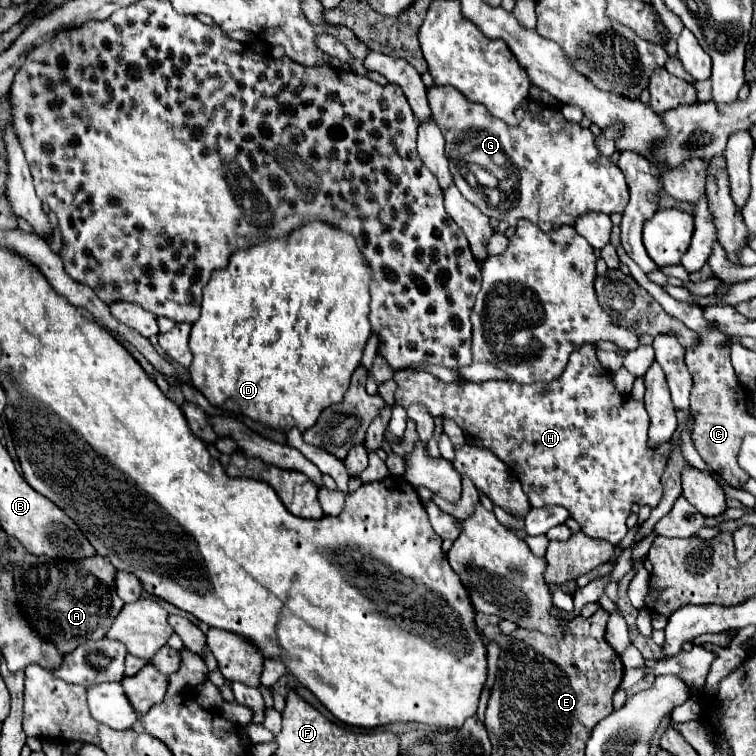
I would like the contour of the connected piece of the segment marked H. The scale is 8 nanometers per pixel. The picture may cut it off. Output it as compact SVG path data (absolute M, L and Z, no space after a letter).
M582 344L570 354L570 362L560 380L550 384L518 384L510 380L486 380L486 382L462 382L446 384L436 376L420 370L398 370L394 374L396 382L396 404L408 408L410 404L422 404L428 408L432 418L454 420L468 442L492 450L506 466L516 470L516 476L530 498L534 508L550 506L544 502L558 502L570 516L580 524L580 530L590 538L608 540L618 544L628 532L626 521L632 504L646 504L656 508L662 498L660 474L664 472L668 458L672 454L672 444L660 444L658 448L648 446L648 412L644 402L632 400L616 392L610 372L598 362L596 348L592 344Z

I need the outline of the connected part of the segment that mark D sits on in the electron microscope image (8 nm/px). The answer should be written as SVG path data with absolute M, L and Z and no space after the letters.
M310 222L304 228L294 230L294 234L286 238L264 242L248 250L236 250L230 258L230 264L226 268L214 270L210 276L210 282L204 286L202 314L198 322L192 324L192 332L190 332L190 350L194 358L188 370L190 370L192 386L198 392L202 392L214 408L220 408L224 412L232 412L238 416L248 416L250 420L260 422L262 426L274 428L278 432L288 432L292 428L298 428L300 432L304 432L312 428L324 408L342 402L344 392L350 386L350 376L360 366L362 350L366 346L366 340L372 334L370 320L368 320L368 308L370 308L368 286L370 286L370 266L366 264L366 260L362 260L362 254L358 252L358 246L354 244L354 238L346 236L346 232L338 232L330 228L330 224Z

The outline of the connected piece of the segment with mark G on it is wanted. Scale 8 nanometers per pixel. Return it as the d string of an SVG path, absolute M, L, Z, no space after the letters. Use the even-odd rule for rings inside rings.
M430 86L426 88L426 96L434 122L446 140L446 158L450 160L454 184L486 216L504 220L510 226L526 218L538 224L542 232L552 232L566 224L574 226L576 218L586 212L604 212L608 216L624 212L628 186L620 168L612 158L596 150L590 130L568 122L560 110L528 100L518 126L508 126L490 116L482 104L468 102L456 88ZM468 174L476 176L478 188L498 188L504 194L502 202L490 206L488 196L468 184Z

